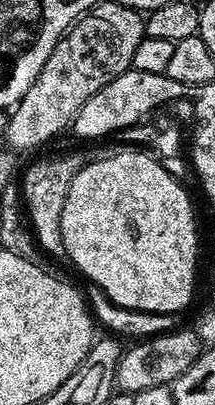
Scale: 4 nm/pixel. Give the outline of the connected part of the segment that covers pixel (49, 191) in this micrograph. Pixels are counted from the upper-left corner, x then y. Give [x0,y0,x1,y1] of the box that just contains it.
[21,153,88,258]

